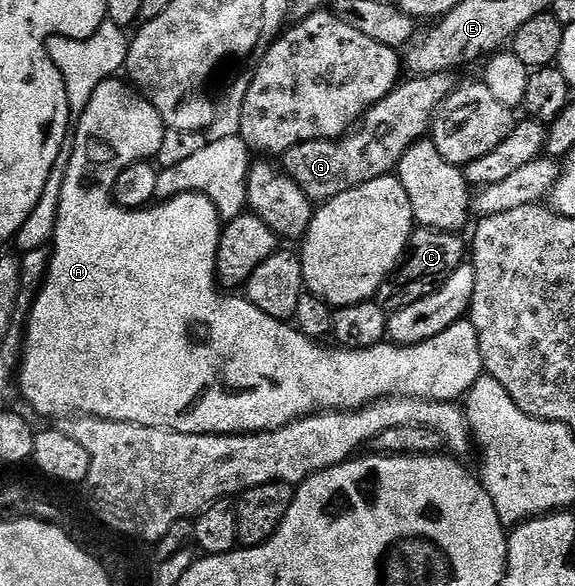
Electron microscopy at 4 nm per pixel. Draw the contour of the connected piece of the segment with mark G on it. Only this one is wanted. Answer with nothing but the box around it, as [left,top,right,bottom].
[280,73,456,203]

